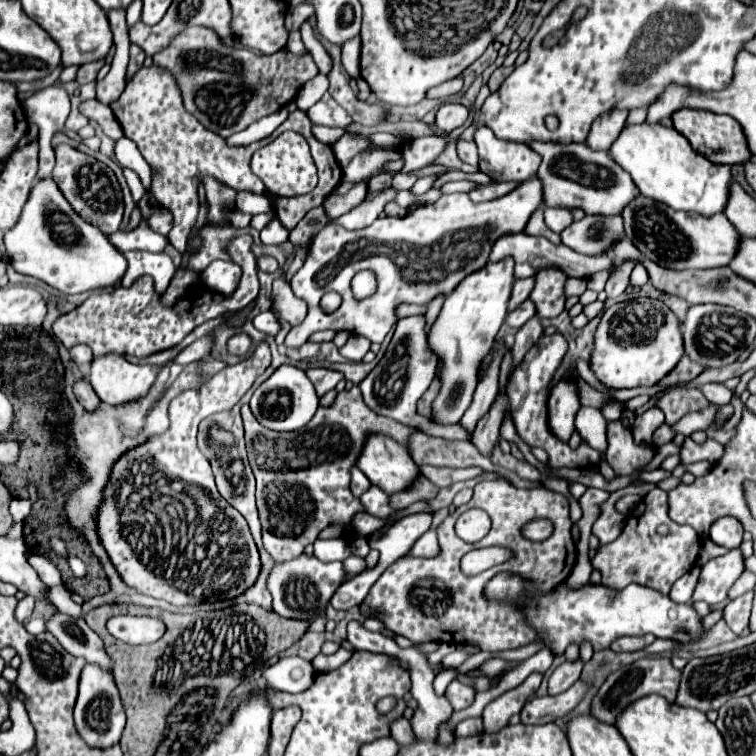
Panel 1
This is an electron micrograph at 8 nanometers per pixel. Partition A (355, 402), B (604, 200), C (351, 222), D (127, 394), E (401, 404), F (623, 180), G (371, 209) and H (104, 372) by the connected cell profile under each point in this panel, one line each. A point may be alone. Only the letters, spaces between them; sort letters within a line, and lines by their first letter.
A
B F
C G
D H
E

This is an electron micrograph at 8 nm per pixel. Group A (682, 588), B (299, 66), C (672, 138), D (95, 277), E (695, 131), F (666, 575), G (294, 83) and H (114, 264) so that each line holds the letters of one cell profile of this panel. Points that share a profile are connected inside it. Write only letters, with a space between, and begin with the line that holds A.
A
B G
C
D H
E
F

